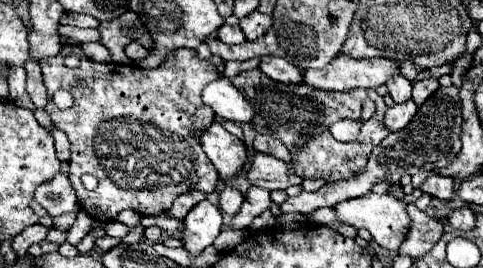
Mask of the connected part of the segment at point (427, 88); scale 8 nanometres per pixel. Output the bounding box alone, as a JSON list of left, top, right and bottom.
[413,80,439,106]

